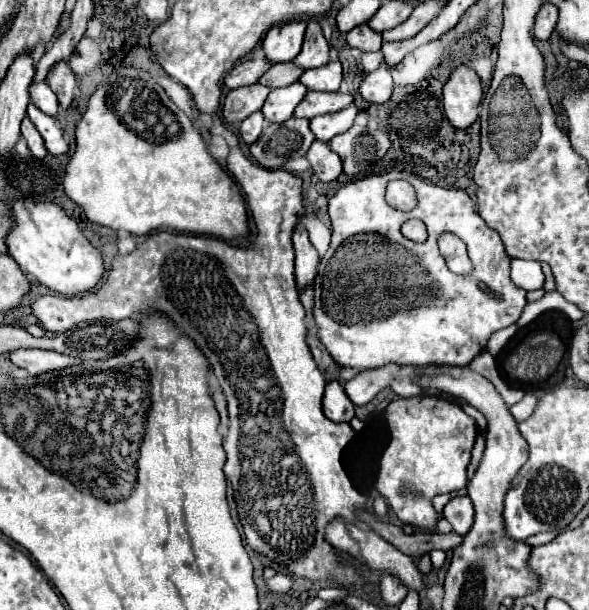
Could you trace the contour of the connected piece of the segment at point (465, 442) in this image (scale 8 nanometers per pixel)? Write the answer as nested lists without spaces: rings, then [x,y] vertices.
[[[431,395],[395,399],[383,411],[383,419],[387,421],[387,427],[389,427],[389,445],[381,457],[375,489],[385,497],[389,509],[397,515],[401,523],[435,531],[439,513],[433,507],[433,497],[441,493],[459,493],[461,489],[467,487],[467,465],[469,465],[471,449],[477,437],[477,423],[473,417],[469,417],[461,409],[461,405],[431,397]]]

